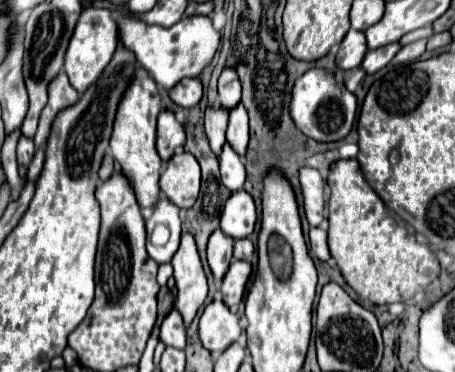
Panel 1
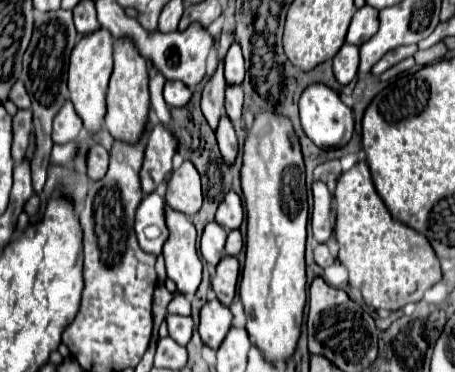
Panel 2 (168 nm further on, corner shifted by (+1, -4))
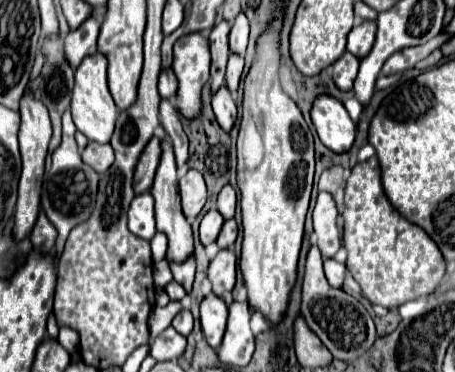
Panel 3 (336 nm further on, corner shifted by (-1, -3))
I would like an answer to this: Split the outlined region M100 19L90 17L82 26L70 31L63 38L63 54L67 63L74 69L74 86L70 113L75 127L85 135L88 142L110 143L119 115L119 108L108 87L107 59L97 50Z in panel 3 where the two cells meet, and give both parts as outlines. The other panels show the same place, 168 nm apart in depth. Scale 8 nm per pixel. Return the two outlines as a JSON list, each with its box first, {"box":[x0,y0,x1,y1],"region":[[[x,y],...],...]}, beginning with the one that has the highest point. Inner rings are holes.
[{"box":[63,17,100,69],"region":[[[90,17],[82,26],[70,31],[63,38],[63,54],[72,69],[79,68],[83,59],[98,53],[97,41],[100,30],[100,19]]]},{"box":[69,52,120,143],"region":[[[98,52],[83,59],[79,68],[74,70],[74,86],[69,110],[75,127],[85,135],[88,142],[110,143],[120,112],[109,91],[107,64],[107,59]]]}]

